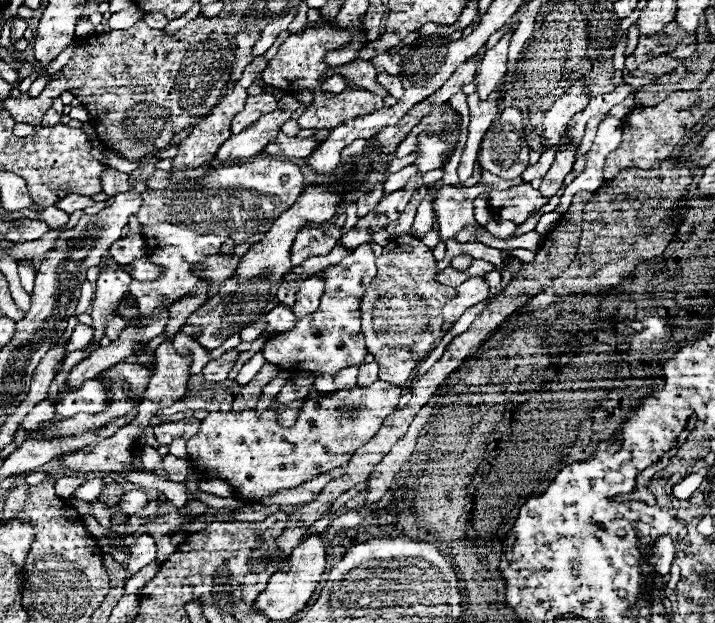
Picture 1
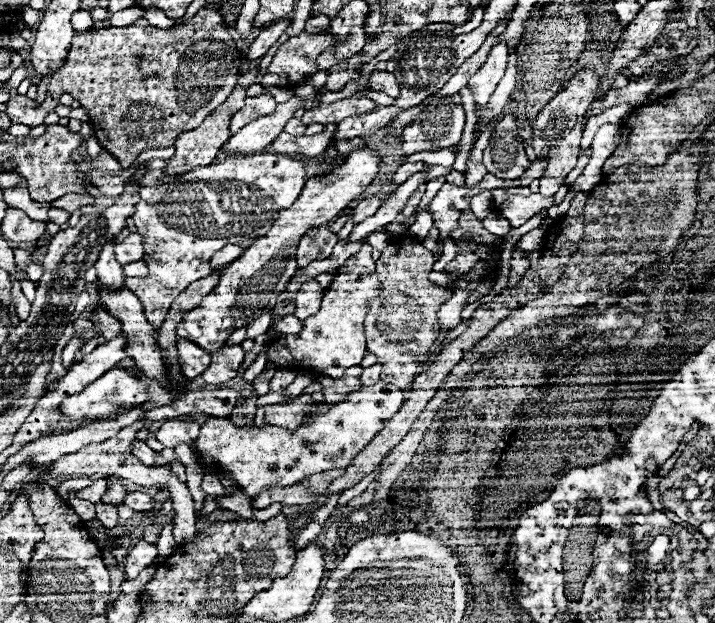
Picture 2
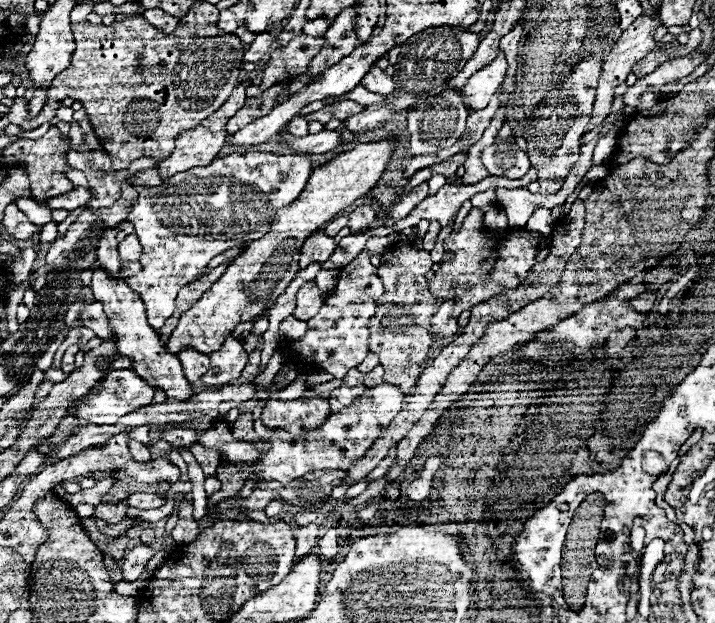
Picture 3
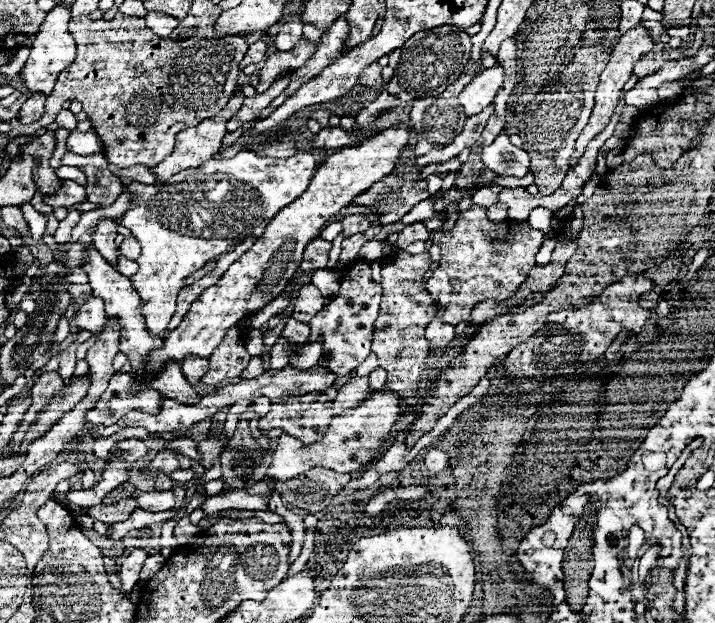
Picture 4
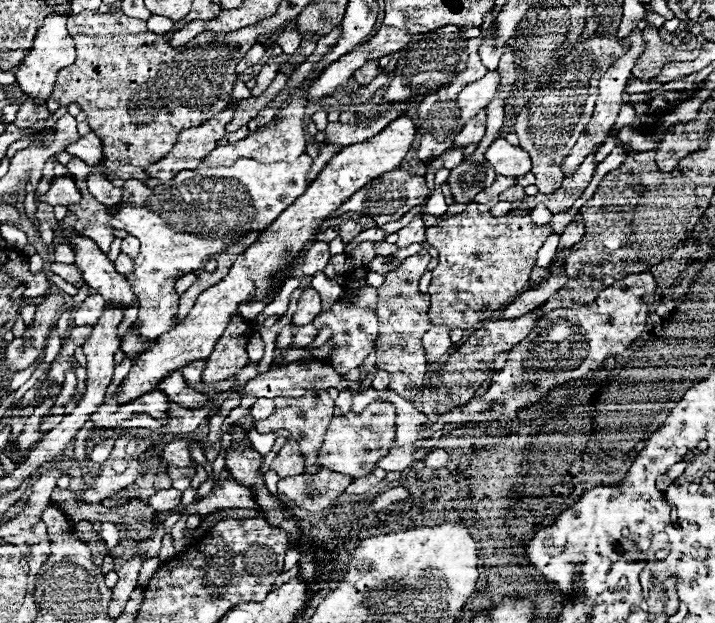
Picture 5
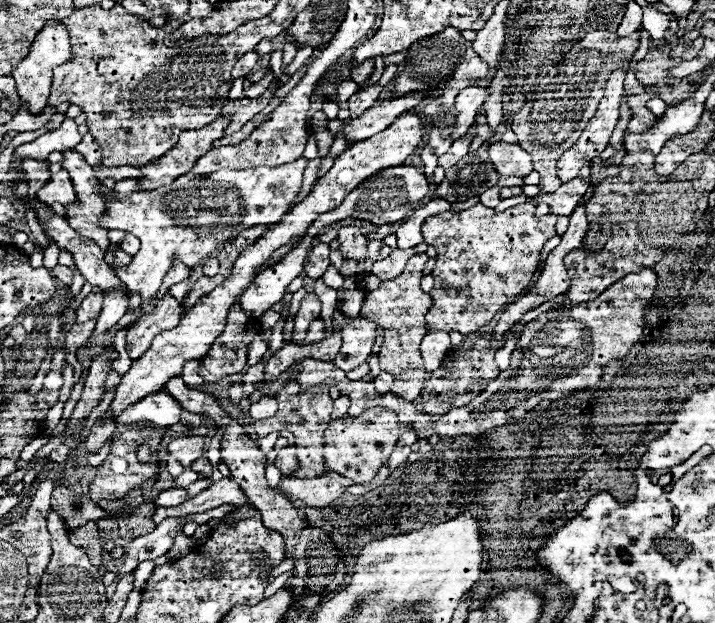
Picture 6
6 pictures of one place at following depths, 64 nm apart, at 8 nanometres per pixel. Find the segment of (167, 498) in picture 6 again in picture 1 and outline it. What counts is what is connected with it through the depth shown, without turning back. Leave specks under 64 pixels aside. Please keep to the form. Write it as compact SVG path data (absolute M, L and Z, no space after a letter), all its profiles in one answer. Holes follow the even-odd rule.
M132 490L132 492L126 492L120 500L120 510L122 512L128 512L128 514L134 514L136 510L148 506L148 496L142 492L142 490Z

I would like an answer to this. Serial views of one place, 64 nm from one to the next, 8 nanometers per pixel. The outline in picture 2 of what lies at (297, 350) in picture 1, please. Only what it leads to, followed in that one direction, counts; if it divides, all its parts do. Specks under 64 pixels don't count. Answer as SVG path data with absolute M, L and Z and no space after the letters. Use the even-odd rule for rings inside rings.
M364 244L356 256L352 256L344 266L334 274L330 288L322 298L322 308L314 318L304 320L300 334L278 338L268 348L268 360L280 366L296 366L324 376L342 378L346 368L358 366L366 356L366 336L364 336L364 318L370 310L370 300L376 298L382 290L376 276L372 246Z

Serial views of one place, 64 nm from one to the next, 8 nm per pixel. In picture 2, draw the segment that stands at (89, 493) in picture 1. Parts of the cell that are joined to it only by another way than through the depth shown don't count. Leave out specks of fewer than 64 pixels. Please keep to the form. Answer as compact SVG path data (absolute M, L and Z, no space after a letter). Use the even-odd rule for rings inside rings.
M100 478L100 480L94 480L92 486L88 486L88 488L84 488L84 490L78 490L78 492L76 492L76 498L88 500L88 502L92 502L92 504L98 504L100 498L102 498L102 494L106 492L106 488L108 488L108 480L106 480L106 478Z

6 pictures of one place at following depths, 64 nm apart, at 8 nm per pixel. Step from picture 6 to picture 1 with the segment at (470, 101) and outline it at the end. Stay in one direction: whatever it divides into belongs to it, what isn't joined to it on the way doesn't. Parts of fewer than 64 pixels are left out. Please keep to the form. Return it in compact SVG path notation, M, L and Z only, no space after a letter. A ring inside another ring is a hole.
M508 32L494 48L486 50L486 54L484 54L480 70L474 78L480 100L486 100L488 94L496 90L496 86L502 82L502 78L506 74L506 56L508 56L510 38L512 38L512 32Z

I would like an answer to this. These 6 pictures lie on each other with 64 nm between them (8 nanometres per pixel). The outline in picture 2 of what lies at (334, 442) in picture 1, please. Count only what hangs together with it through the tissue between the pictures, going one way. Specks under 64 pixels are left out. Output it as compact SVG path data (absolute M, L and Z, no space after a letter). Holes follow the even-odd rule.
M380 380L374 386L348 394L348 400L336 406L318 404L316 412L308 416L296 432L270 424L266 424L262 430L256 426L238 428L230 418L208 418L200 428L200 436L190 446L200 454L214 458L214 466L218 470L234 474L238 486L254 498L260 490L270 486L290 486L290 482L300 482L302 478L322 470L346 468L352 458L360 454L384 428L384 422L402 408L402 402L404 392Z

